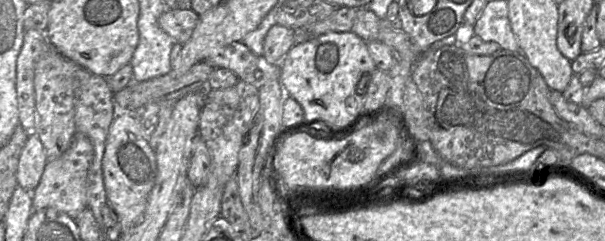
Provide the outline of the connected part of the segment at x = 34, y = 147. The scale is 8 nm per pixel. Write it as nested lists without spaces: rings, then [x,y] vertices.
[[[28,135],[19,157],[17,185],[32,192],[39,184],[48,162],[46,151],[37,135]]]

